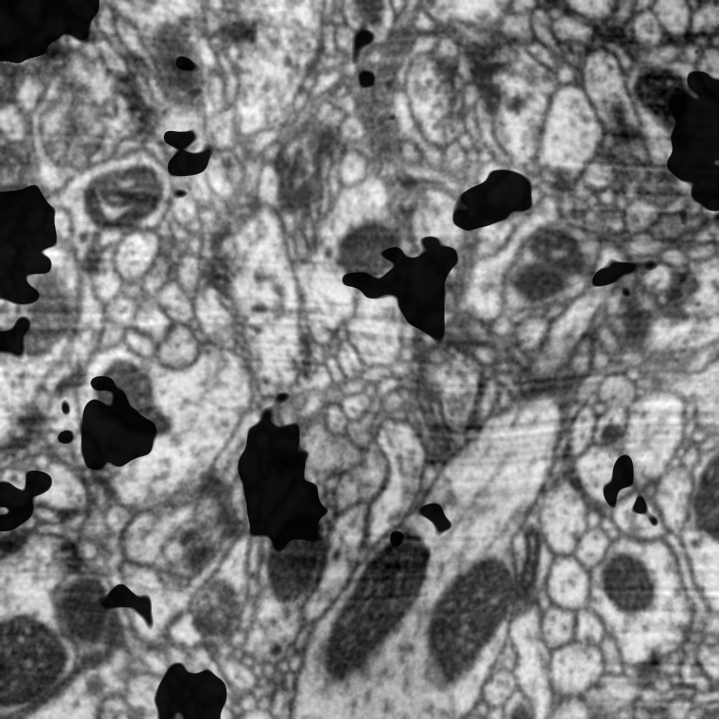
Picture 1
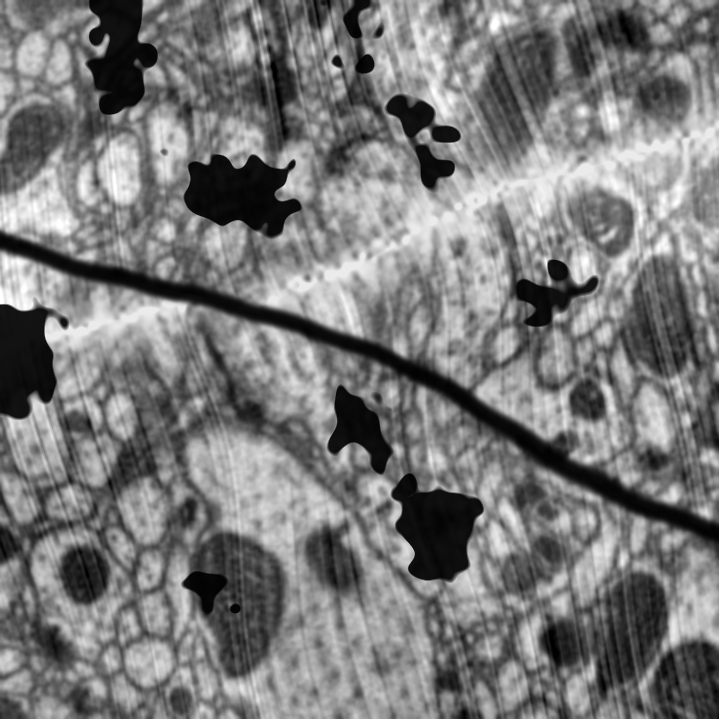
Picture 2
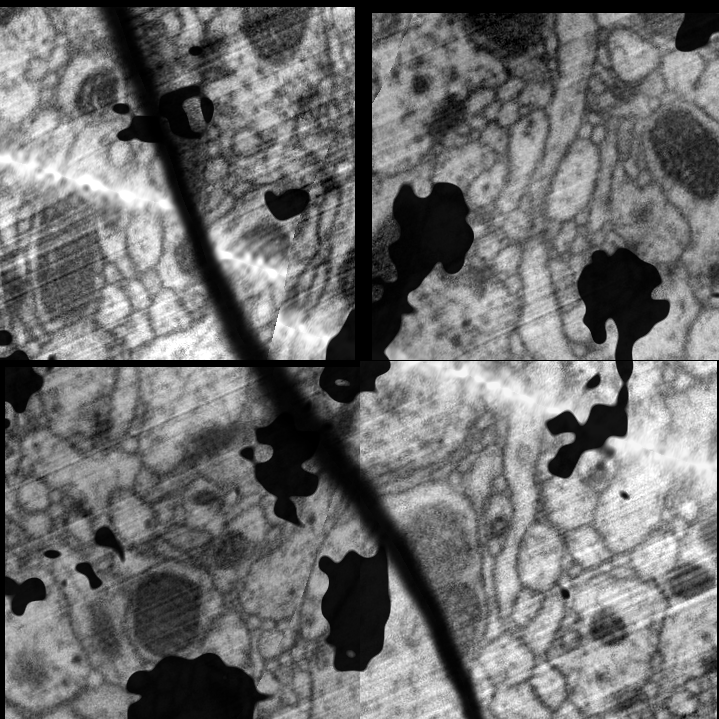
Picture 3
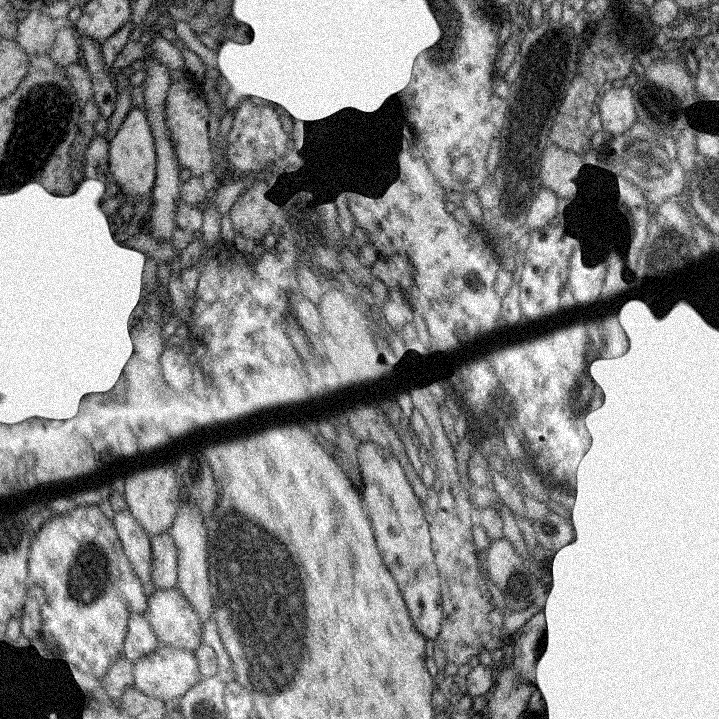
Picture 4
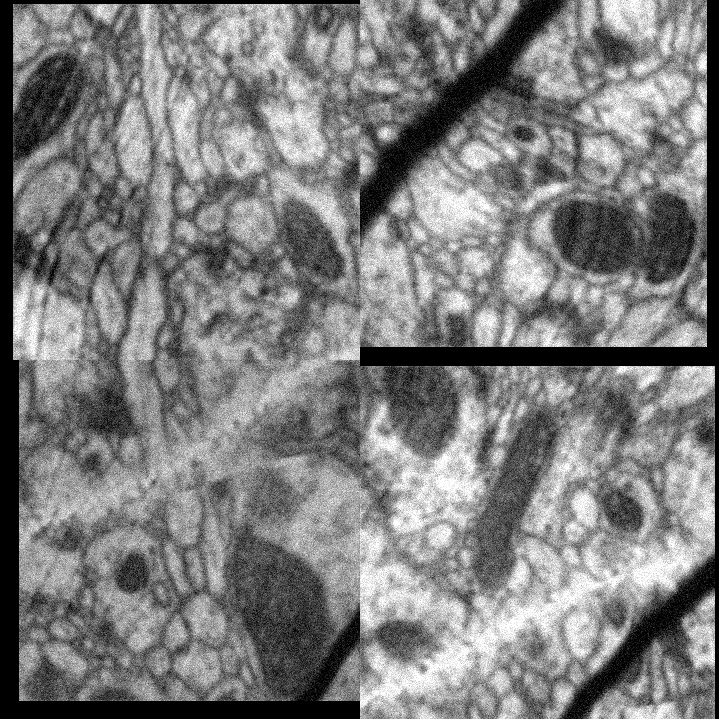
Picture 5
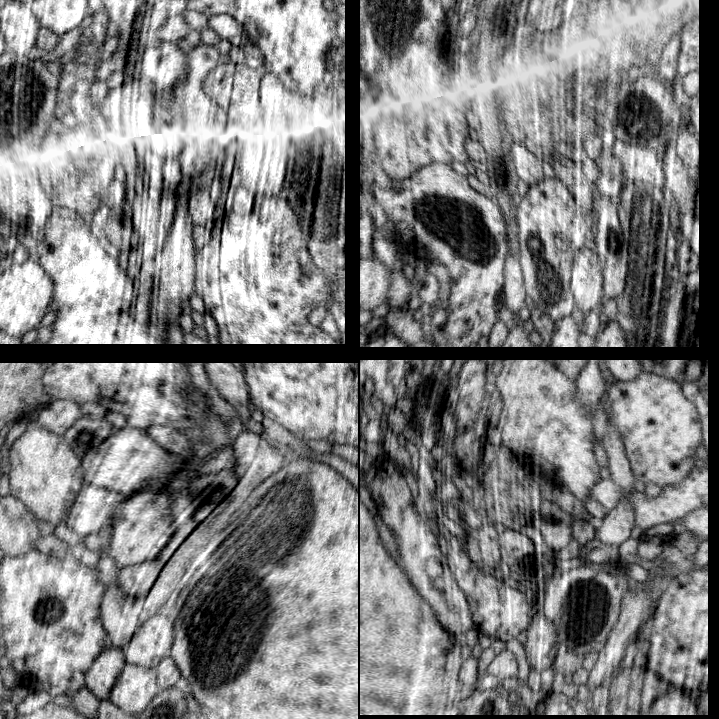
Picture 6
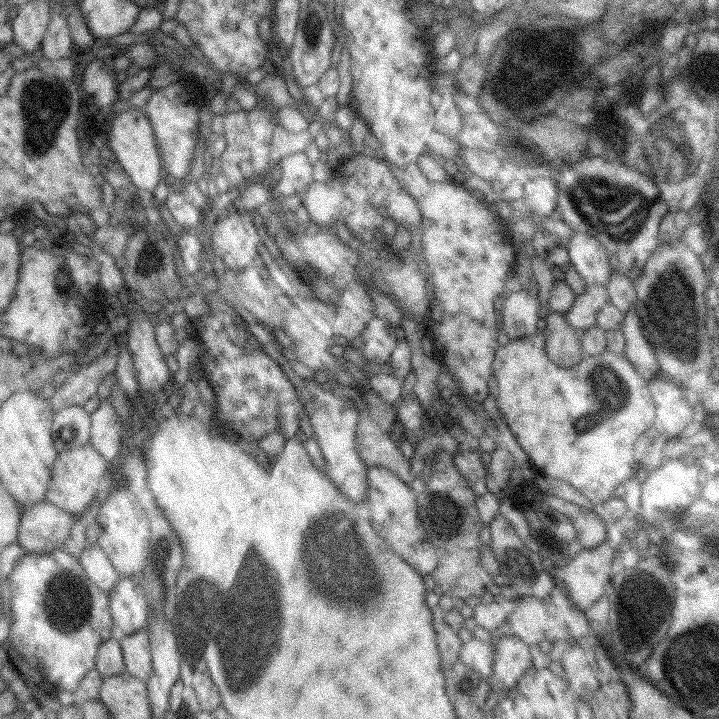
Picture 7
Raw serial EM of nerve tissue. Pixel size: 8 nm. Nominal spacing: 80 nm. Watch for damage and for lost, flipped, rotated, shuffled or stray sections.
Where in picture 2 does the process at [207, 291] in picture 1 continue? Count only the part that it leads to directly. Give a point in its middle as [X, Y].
[508, 341]

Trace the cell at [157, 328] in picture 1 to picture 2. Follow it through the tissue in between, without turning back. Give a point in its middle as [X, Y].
[609, 216]

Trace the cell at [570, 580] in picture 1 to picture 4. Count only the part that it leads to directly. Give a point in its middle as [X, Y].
[165, 572]

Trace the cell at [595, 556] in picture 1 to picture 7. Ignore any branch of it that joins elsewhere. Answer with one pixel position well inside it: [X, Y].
[99, 568]

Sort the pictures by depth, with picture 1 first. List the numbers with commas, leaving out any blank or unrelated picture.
1, 7, 2, 4, 5, 3, 6

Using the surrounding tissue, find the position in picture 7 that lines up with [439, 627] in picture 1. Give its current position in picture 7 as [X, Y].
[263, 621]

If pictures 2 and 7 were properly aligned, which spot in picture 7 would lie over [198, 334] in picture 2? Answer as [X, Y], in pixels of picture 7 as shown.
[187, 361]

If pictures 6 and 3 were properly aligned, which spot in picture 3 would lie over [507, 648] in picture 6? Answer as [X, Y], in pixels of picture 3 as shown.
[270, 629]

